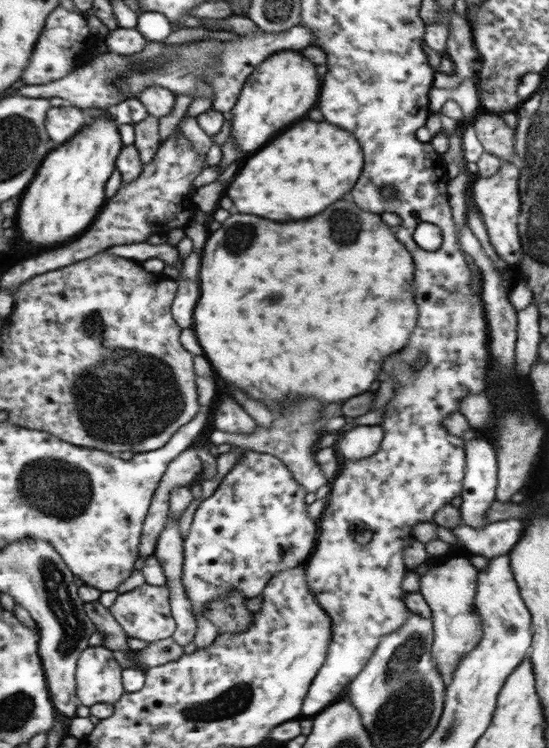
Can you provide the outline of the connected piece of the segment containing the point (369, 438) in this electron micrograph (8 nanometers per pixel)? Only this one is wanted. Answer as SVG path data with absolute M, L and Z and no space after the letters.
M380 425L377 426L355 426L348 432L339 433L337 452L340 458L358 460L373 456L380 448L384 432Z

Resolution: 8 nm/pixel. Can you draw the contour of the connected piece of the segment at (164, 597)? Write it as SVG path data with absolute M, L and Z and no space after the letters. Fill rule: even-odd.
M142 584L130 592L119 594L116 604L110 609L130 638L139 638L148 643L154 643L157 640L170 638L177 630L176 618L172 611L172 593L166 585Z

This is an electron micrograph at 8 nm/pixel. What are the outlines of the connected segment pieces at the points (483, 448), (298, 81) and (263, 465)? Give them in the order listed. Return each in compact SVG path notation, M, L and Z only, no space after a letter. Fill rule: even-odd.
M484 438L465 442L468 451L468 471L461 492L460 509L463 524L473 530L487 526L486 513L496 498L497 454Z
M279 51L259 64L248 77L230 112L231 134L238 152L242 154L242 161L278 136L292 122L306 116L318 100L318 90L320 82L316 78L314 62L301 56L298 51Z
M246 451L224 476L215 492L195 511L185 541L183 582L193 609L230 592L254 598L280 571L307 562L316 540L316 524L306 512L306 488L278 458Z

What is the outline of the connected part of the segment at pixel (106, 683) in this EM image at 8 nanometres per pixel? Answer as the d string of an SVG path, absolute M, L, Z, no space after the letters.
M105 646L86 650L78 669L78 697L81 704L89 707L100 703L116 704L126 693L124 669L116 660L114 651Z

